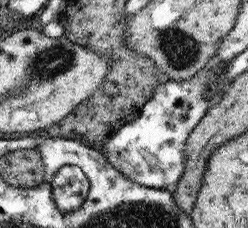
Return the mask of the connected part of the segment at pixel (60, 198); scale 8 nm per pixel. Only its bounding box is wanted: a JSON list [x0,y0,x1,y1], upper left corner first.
[51,165,90,212]

